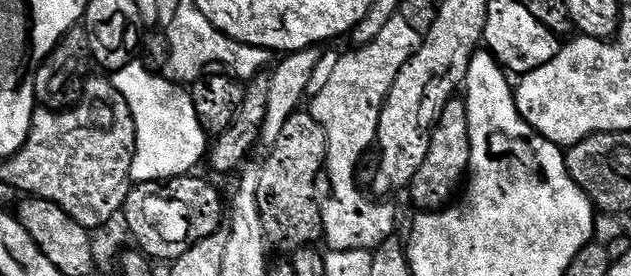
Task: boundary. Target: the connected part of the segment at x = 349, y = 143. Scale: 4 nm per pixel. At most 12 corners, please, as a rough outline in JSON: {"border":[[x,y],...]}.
{"border":[[401,16],[351,49],[308,102],[326,133],[324,242],[396,234],[354,169],[423,35]]}

